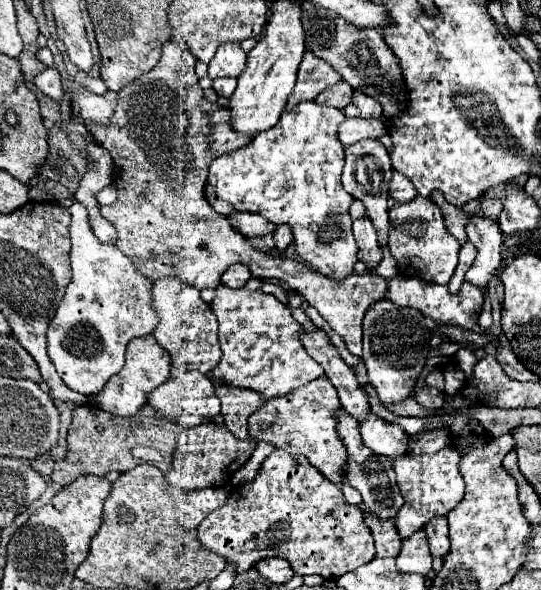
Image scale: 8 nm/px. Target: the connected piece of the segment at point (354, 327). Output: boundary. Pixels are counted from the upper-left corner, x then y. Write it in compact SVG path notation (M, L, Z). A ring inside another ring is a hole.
M169 39L157 65L117 93L117 109L111 121L107 125L87 125L93 139L113 157L117 199L111 207L101 207L101 215L117 231L115 245L153 281L177 275L197 289L215 289L223 271L233 263L247 265L257 279L279 279L303 295L329 327L341 335L349 353L361 359L363 313L367 305L385 297L387 279L353 273L341 281L333 281L313 271L307 263L289 257L269 257L253 249L229 225L227 217L215 213L203 195L207 169L213 159L245 147L251 137L231 129L229 109L221 109L203 97L195 63L197 59L185 43Z

